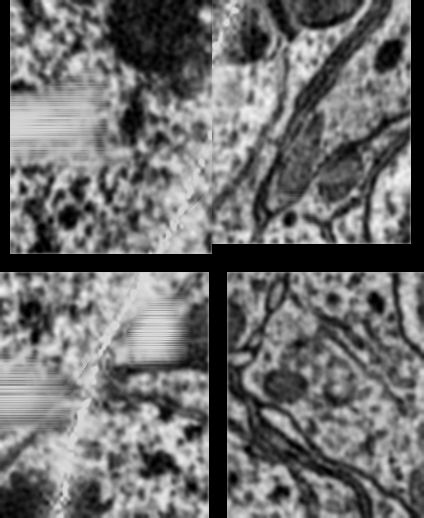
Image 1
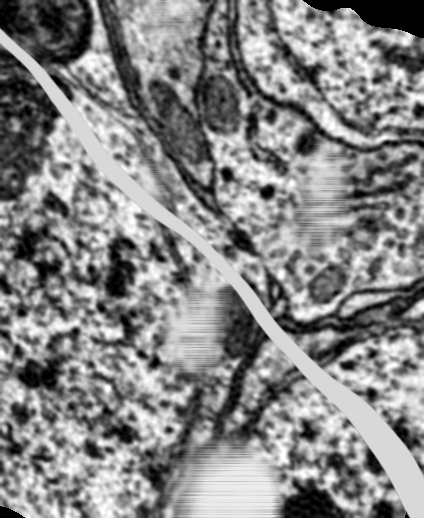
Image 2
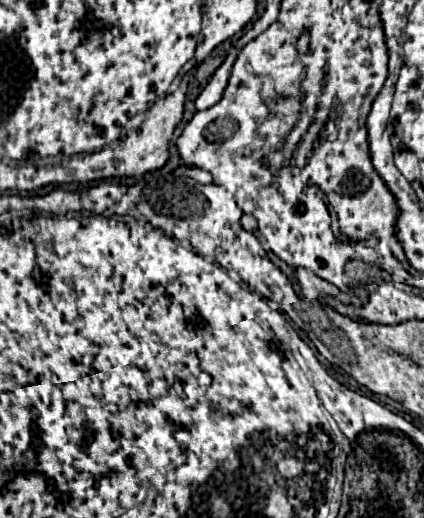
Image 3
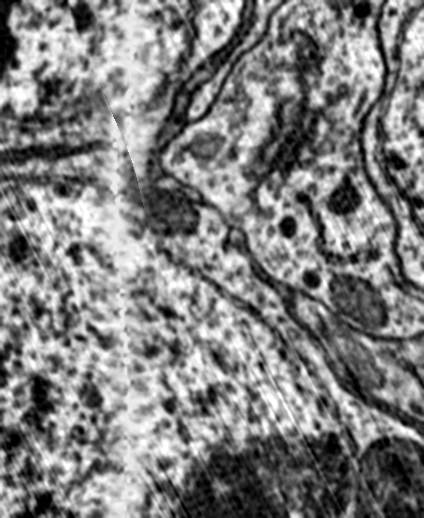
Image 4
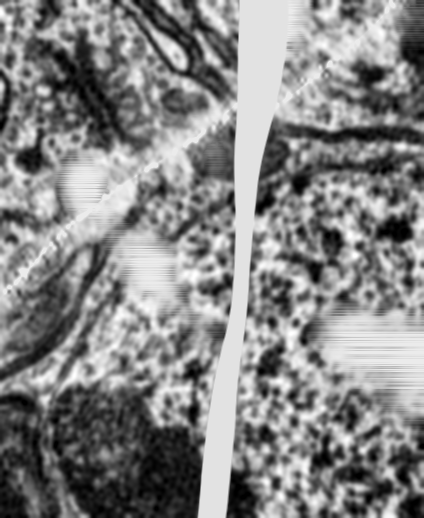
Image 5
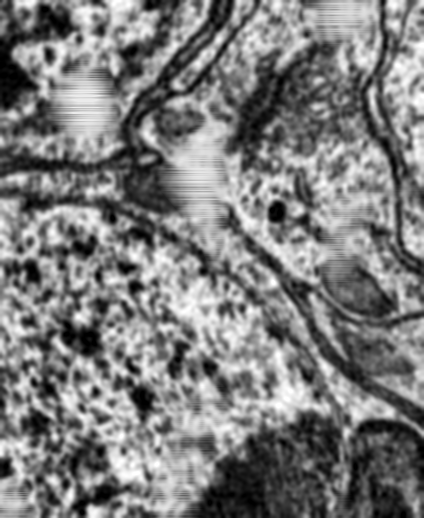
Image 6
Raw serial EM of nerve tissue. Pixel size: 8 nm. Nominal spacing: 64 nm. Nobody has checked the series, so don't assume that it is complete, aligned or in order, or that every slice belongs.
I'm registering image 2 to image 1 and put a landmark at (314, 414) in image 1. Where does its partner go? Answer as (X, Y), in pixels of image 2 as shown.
(369, 269)

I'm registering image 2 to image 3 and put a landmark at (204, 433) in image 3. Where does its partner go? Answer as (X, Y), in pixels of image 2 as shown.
(25, 217)

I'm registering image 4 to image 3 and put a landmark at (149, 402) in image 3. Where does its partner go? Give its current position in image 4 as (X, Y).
(152, 385)

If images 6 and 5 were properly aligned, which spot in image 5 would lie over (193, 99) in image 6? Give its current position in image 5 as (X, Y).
(175, 77)

